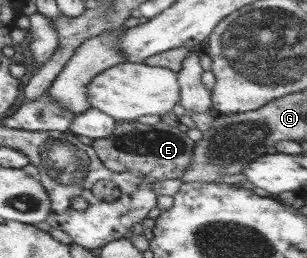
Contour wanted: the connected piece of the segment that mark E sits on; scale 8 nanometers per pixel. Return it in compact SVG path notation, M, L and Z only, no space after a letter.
M133 120L117 122L106 138L92 139L90 146L105 169L117 173L126 171L151 185L164 179L180 179L191 163L194 144L176 126L163 121L148 125Z

